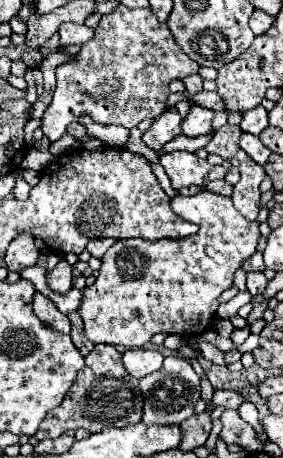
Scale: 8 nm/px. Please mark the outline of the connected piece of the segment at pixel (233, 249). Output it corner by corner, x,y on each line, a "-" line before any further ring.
198,192
194,196
174,196
170,200
180,218
194,222
200,230
194,236
178,238
178,240
156,240
148,242
142,238
126,238
116,240
114,246
102,256
100,274
94,286
84,288
84,300
80,306
80,316
84,320
84,334
94,344
120,344
126,348
140,348
144,346
150,336
154,334
184,334
194,330
198,334
210,328
210,320
216,314
218,298
224,290
232,286
234,272
240,268
242,260
250,258
256,252
256,242
260,236
258,222
246,220
240,212
232,206
228,196
218,196
214,192

